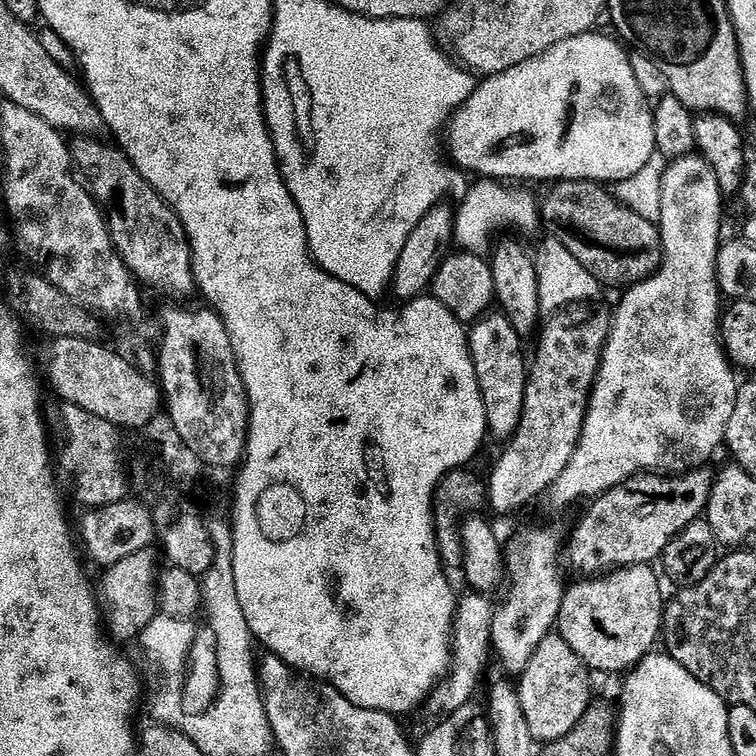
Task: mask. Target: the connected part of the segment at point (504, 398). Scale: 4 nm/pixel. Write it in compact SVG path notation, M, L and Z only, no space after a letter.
M503 314L491 315L474 324L470 330L470 343L480 393L484 396L488 431L493 437L511 437L519 428L524 414L524 395L530 371L529 361L524 361L525 345Z

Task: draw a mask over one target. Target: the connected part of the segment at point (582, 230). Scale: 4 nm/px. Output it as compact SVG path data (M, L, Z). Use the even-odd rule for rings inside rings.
M561 180L548 196L548 201L542 204L542 216L555 225L562 220L566 224L574 224L576 234L582 236L582 242L590 238L590 228L604 228L608 237L593 235L591 240L594 250L603 250L604 254L612 254L614 258L630 264L629 250L635 249L637 253L652 254L660 248L660 234L655 227L649 226L650 222L638 213L621 204L611 191L608 192L603 183L590 180ZM636 247L636 248L632 248ZM630 248L630 249L627 249Z

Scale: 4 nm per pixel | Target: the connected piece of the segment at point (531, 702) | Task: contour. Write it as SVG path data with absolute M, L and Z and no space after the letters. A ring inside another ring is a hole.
M549 634L538 646L526 670L519 673L518 689L522 710L530 724L530 734L545 745L566 738L582 722L583 715L591 706L593 673L588 665L566 646L558 634Z

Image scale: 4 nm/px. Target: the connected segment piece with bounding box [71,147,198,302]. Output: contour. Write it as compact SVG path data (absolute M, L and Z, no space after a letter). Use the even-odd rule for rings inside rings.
M73 147L71 154L75 167L84 171L83 179L96 203L101 206L109 204L116 211L107 213L106 223L116 253L123 258L128 271L141 285L157 288L178 302L178 288L189 288L192 293L198 288L196 276L192 273L194 261L188 231L173 208L152 189L150 182L144 180L143 171L137 165L135 168L119 152L121 149L116 148Z

